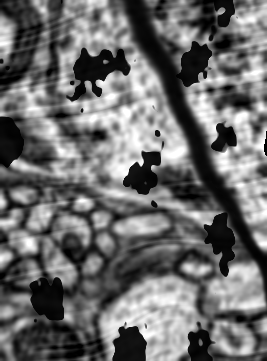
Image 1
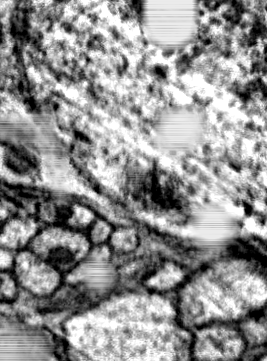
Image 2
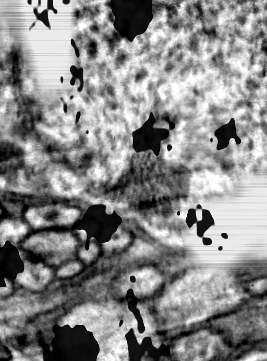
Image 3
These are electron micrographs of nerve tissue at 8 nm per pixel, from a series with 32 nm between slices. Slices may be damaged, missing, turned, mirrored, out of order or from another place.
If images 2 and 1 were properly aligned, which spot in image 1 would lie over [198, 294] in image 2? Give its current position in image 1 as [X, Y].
[214, 289]

